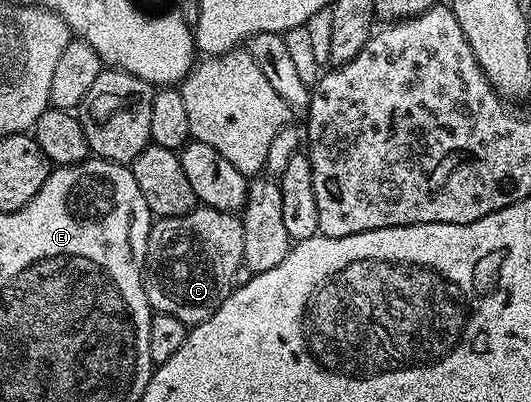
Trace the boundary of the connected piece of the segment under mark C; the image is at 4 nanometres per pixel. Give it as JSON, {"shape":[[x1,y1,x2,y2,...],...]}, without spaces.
{"shape":[[199,205,188,214,159,218,151,225,146,249,146,262,142,266,142,283,151,311,185,322,193,328,198,323,208,320,220,304,234,289,232,275,242,264,244,252,244,228,237,213,228,210,213,210,210,206]]}

